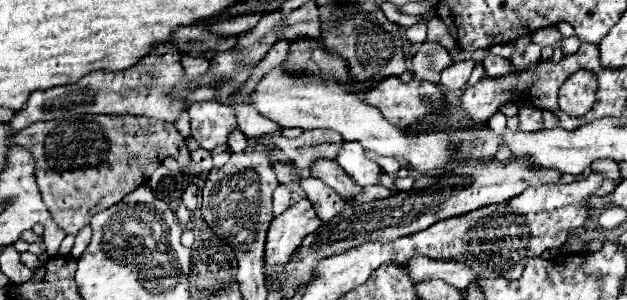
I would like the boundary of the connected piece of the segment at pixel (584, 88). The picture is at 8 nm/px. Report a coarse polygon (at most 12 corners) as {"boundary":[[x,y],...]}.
{"boundary":[[579,70],[561,86],[558,104],[578,118],[592,108],[596,76]]}

